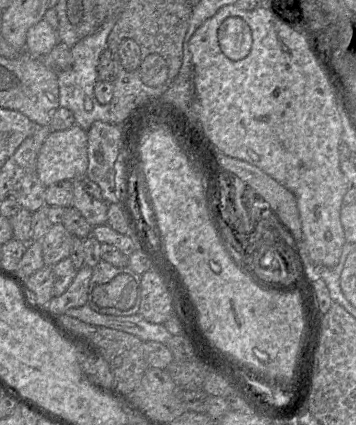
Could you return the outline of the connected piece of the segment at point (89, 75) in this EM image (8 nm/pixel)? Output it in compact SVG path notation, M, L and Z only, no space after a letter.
M117 18L108 19L92 35L89 35L73 47L73 65L70 69L58 73L59 105L71 110L75 117L75 124L88 131L95 121L111 123L111 110L109 104L101 104L94 95L94 86L98 80L97 66L100 54L107 48L107 39L113 29Z

